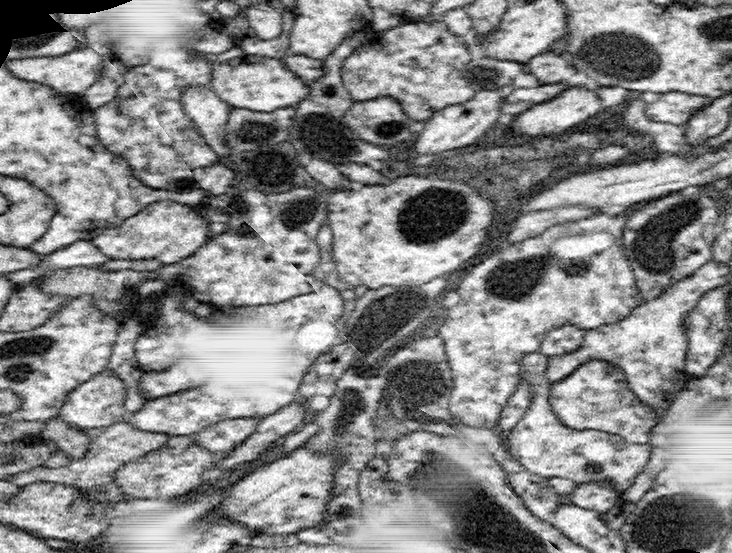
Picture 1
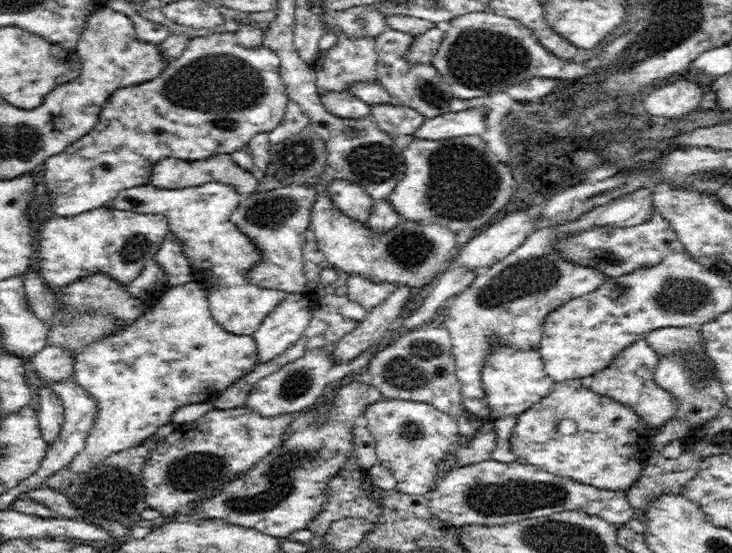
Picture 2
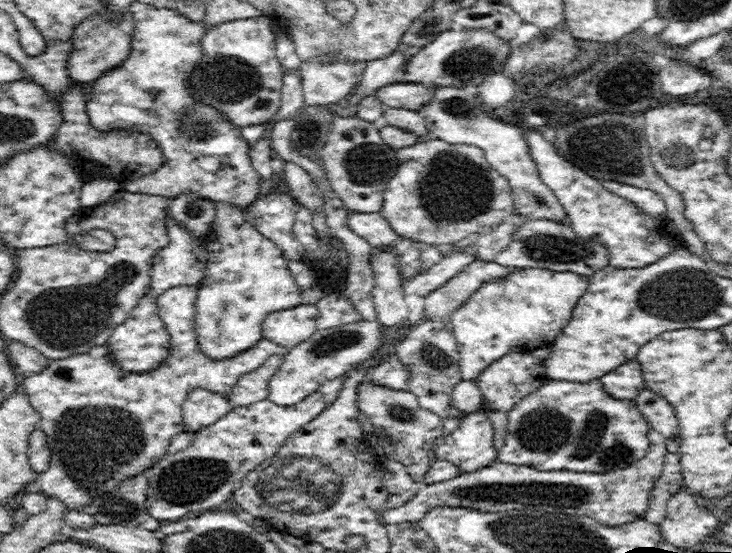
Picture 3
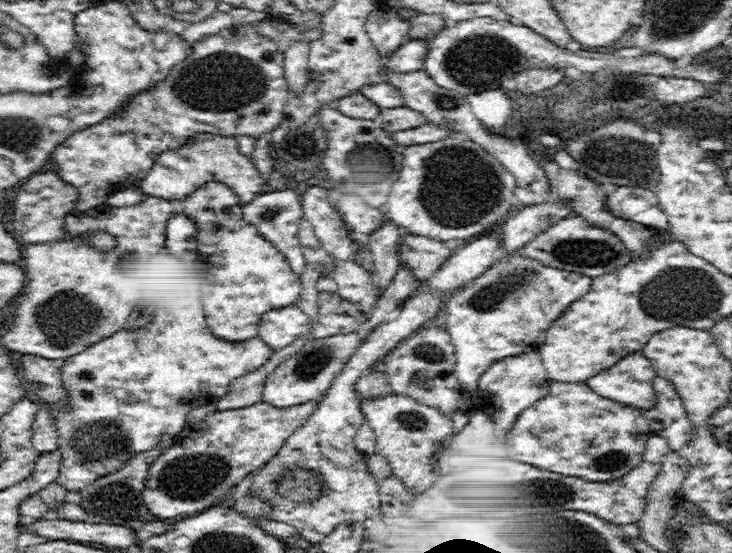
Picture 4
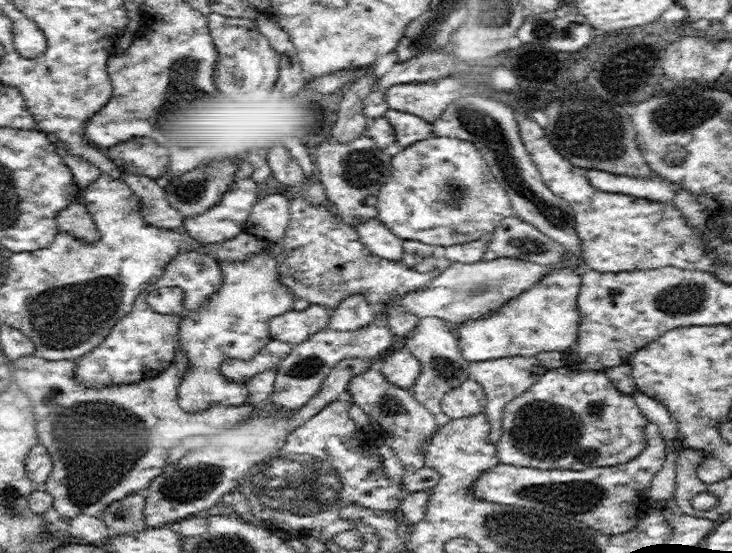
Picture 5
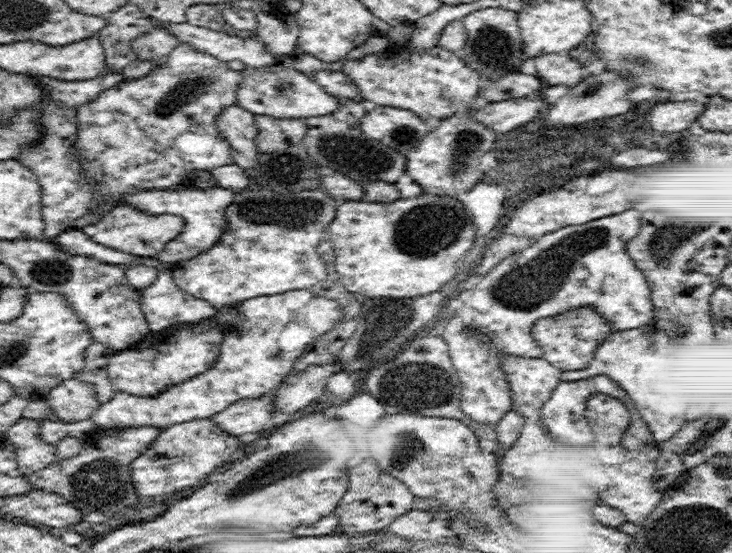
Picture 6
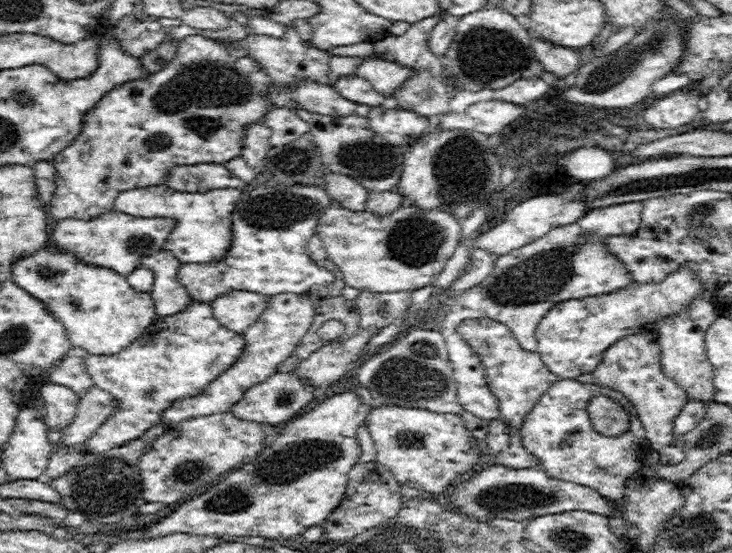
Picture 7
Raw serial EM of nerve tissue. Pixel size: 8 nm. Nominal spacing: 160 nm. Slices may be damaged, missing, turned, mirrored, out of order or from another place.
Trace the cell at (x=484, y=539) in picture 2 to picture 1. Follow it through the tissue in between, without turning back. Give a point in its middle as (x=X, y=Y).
(x=588, y=528)

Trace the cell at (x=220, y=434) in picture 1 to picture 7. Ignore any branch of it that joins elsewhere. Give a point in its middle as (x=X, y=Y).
(x=273, y=402)

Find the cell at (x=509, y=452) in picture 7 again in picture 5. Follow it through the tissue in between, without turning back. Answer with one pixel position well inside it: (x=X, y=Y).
(x=505, y=380)

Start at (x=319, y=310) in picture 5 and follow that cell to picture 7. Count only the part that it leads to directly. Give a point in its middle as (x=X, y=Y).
(x=269, y=343)

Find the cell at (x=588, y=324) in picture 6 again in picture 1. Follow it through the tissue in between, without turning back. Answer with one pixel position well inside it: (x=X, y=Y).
(x=566, y=338)

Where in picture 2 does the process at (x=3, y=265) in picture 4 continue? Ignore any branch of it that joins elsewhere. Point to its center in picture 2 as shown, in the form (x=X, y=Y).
(x=19, y=333)

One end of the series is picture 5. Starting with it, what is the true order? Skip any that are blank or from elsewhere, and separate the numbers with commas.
5, 3, 4, 2, 7, 6, 1

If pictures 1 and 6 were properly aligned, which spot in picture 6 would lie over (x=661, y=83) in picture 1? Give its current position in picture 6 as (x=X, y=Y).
(x=669, y=92)

